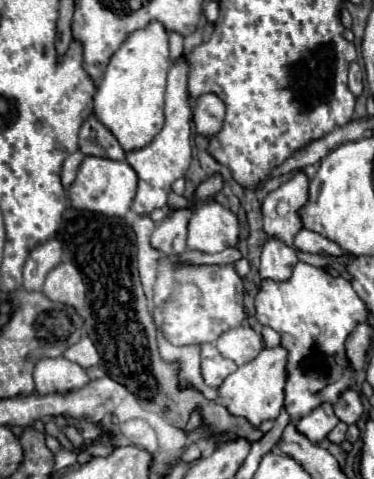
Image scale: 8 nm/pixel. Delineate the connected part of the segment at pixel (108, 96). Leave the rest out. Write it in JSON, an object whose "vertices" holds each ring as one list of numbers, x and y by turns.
{"vertices":[[157,21,149,23,147,29,141,29,141,31,135,31,133,35,129,35,129,39,111,57,111,63,105,69,105,75,97,87,97,93,95,93,93,113,115,135,115,139,123,147,123,151,143,149,161,131,163,121,165,121,165,117,163,117,163,95,165,95,165,79,167,79,169,65,171,65,169,63,169,35,167,35,165,27]]}

